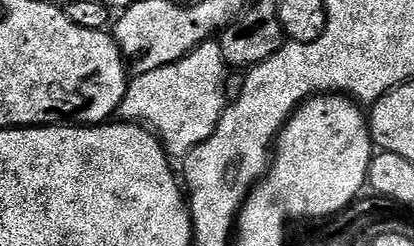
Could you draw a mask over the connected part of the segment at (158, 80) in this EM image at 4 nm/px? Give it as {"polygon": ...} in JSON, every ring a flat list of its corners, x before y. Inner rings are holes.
{"polygon":[[221,41,201,42,188,56,184,56,164,68,156,68,156,72,133,75,124,92,124,100,120,104,117,117,123,122,141,124,153,130,162,145,165,146,167,154,184,156,188,152,192,152,192,148,204,144,204,140,208,140,212,136,212,132,216,132,216,128,220,124,220,116,226,111,228,105,226,100,227,77,228,67,222,55]]}

